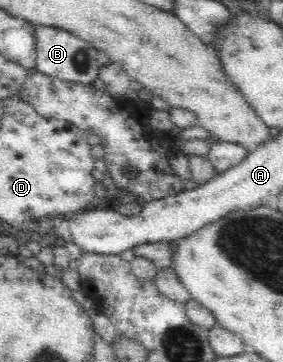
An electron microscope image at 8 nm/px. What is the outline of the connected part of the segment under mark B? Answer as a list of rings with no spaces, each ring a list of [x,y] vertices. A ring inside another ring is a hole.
[[[33,25],[36,68],[42,74],[59,78],[66,82],[79,82],[92,85],[98,78],[102,66],[98,62],[98,50],[89,42],[78,38],[74,33],[53,26]]]

